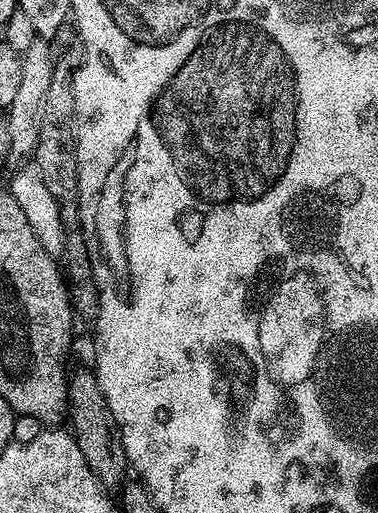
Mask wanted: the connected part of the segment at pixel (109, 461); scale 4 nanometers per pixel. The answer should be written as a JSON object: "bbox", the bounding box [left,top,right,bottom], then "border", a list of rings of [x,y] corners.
{"bbox":[66,369,128,487],"border":[[[71,369],[69,371],[66,380],[66,405],[69,429],[72,431],[74,439],[80,444],[80,452],[84,452],[84,460],[88,460],[88,468],[98,477],[103,487],[121,487],[127,477],[125,474],[128,474],[122,436],[119,434],[116,420],[104,400],[104,392],[100,392],[100,384],[96,380],[93,369]]]}

